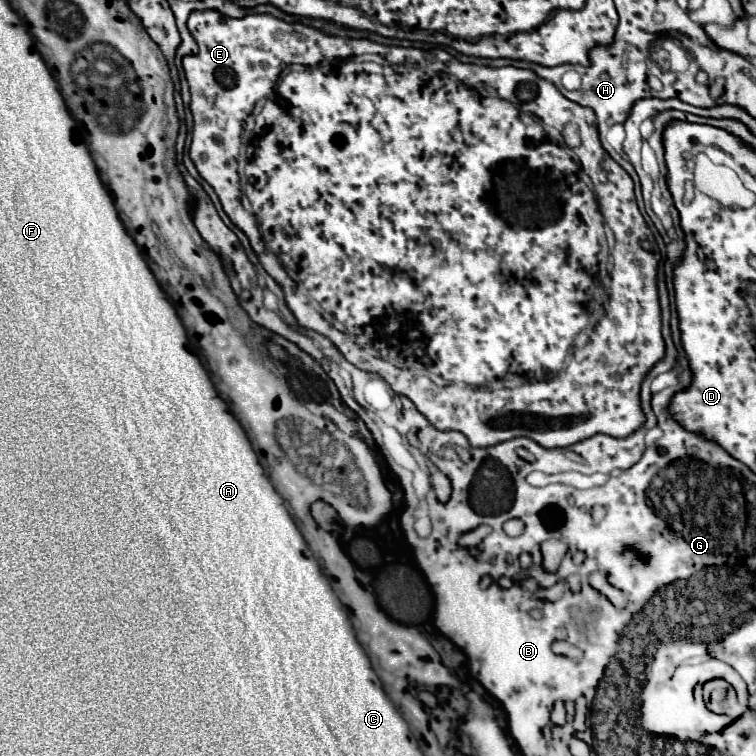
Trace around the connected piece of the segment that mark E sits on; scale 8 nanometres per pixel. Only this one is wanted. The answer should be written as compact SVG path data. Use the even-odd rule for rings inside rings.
M205 9L205 11L193 11L193 13L191 13L191 15L189 15L189 21L187 21L187 27L189 27L189 31L191 31L191 35L193 35L193 37L195 37L195 41L197 41L197 45L199 45L199 53L195 53L195 55L185 55L185 57L183 57L183 69L185 69L185 77L187 77L187 83L189 83L189 89L191 89L191 105L189 105L189 107L191 107L191 113L193 113L193 121L195 121L195 123L193 123L193 139L191 139L191 147L189 147L189 157L191 157L191 161L193 161L193 163L195 163L195 167L197 167L197 171L199 171L199 175L201 175L201 177L203 177L203 179L205 179L205 181L207 181L207 183L209 183L209 185L211 185L211 187L213 187L213 189L215 189L215 193L217 193L217 197L219 197L219 201L221 201L221 205L223 205L223 211L225 211L225 213L227 213L227 217L229 217L229 219L231 219L231 223L235 223L235 225L237 225L237 227L239 227L239 229L241 229L241 231L243 231L243 233L245 233L245 235L247 235L247 237L249 237L249 243L251 243L251 247L253 247L253 251L255 251L255 255L257 255L257 259L259 259L259 261L261 261L261 265L263 265L263 267L265 267L265 271L267 271L267 273L269 273L269 275L271 275L271 277L273 277L273 279L275 279L275 281L277 281L277 283L279 283L279 285L281 285L281 289L283 289L283 293L285 293L285 303L287 303L287 307L289 307L289 309L291 309L291 313L293 313L293 315L295 315L295 319L297 319L297 323L299 323L299 325L301 325L301 327L305 327L305 329L313 329L313 331L317 331L317 333L321 333L321 335L325 335L325 337L327 337L327 339L331 339L331 341L333 341L333 345L335 345L335 347L337 347L337 349L339 349L339 351L341 351L341 353L343 353L343 357L345 357L345 359L347 359L347 361L349 361L349 363L353 363L353 365L355 365L355 367L357 367L357 369L363 369L363 371L369 371L369 373L377 373L377 375L379 375L379 377L381 377L381 379L385 379L385 381L387 381L387 383L389 383L389 385L391 385L391 389L393 389L393 391L395 391L395 393L397 393L397 395L405 395L405 397L409 397L409 399L411 399L411 401L413 401L413 405L415 405L415 407L417 407L417 411L419 411L419 413L421 413L421 415L425 415L425 419L427 419L427 421L429 421L429 423L431 423L431 425L433 425L433 427L435 427L435 429L439 429L439 431L459 431L459 433L463 433L463 435L465 435L465 437L467 437L467 439L469 439L469 443L471 443L471 447L491 447L491 445L497 445L497 443L503 443L503 441L509 441L509 439L515 439L515 437L529 437L529 439L533 439L533 441L535 441L535 443L539 443L539 445L541 445L541 447L545 447L545 449L555 449L555 447L569 447L569 445L573 445L573 443L577 443L577 441L583 441L583 439L589 439L589 437L593 437L593 435L597 435L597 433L603 433L603 435L611 435L611 437L619 437L619 439L621 439L621 437L627 437L627 435L631 435L631 433L635 433L635 431L637 431L637 429L639 429L639 427L643 427L643 423L645 423L645 415L643 415L643 409L641 409L641 399L639 399L639 391L641 391L641 383L643 383L643 379L645 379L645 375L647 375L647 373L649 373L649 371L651 371L651 369L653 369L653 365L655 365L655 363L657 363L657 361L661 361L661 359L663 359L663 357L665 357L665 341L663 341L663 335L661 335L661 307L659 307L659 291L657 291L657 265L659 265L659 259L661 259L661 255L659 255L659 247L657 247L657 241L655 241L655 237L653 237L653 233L651 233L651 229L649 229L649 227L647 227L647 223L645 223L645 219L643 219L643 215L641 215L641 211L639 211L639 207L637 207L637 201L635 201L635 193L633 193L633 179L631 179L631 177L629 177L629 175L627 175L627 171L625 171L625 169L623 169L623 167L621 167L621 165L617 165L617 163L615 163L615 161L613 161L613 159L611 159L611 155L609 155L609 153L607 153L607 151L605 151L605 149L603 149L603 147L601 147L601 141L599 141L599 133L597 133L597 117L595 117L595 113L593 113L593 109L589 109L589 107L583 107L583 105L579 105L579 103L573 103L573 101L569 101L569 99L567 99L567 97L565 97L565 95L561 95L561 91L559 91L559 89L557 89L557 87L555 87L555 85L553 85L553 83L551 83L551 81L545 81L545 79L541 79L541 77L539 77L539 75L537 75L537 73L533 73L533 71L531 71L531 69L517 69L517 67L511 67L511 65L507 65L507 67L485 67L485 65L471 65L471 63L461 63L461 61L457 61L457 59L455 59L455 57L453 57L453 55L449 55L449 53L447 53L447 51L443 51L443 49L431 49L431 51L423 51L423 49L417 49L417 47L389 47L389 45L381 45L381 43L375 43L375 41L369 41L369 39L345 39L345 37L335 37L335 35L327 35L327 33L323 33L323 31L319 31L319 29L315 29L315 27L309 27L309 25L303 25L303 23L287 23L287 21L283 21L283 19L277 19L277 17L273 17L273 15L267 15L267 13L265 13L265 15L245 15L245 17L241 17L241 19L233 19L233 17L227 17L227 15L223 15L223 13L219 13L219 11L211 11L211 9ZM363 53L379 53L379 55L383 55L383 57L385 57L385 59L387 59L387 61L393 61L393 63L401 63L401 61L413 61L413 63L437 63L437 69L445 69L445 71L447 71L447 73L445 73L445 71L435 71L435 75L431 75L431 77L429 77L429 75L427 75L427 73L425 73L425 71L421 71L421 69L431 69L431 65L429 65L429 67L421 67L421 65L413 65L413 63L401 63L401 65L393 65L393 63L389 63L389 65L379 65L379 63L373 63L373 61L355 61L355 59L353 59L353 57L355 57L355 55L363 55ZM291 63L299 63L299 65L305 65L305 71L289 71L289 73L287 73L287 75L285 75L285 77L283 77L283 79L281 79L281 83L279 83L279 85L277 85L277 95L273 95L273 93L271 93L271 91L273 91L273 87L275 87L275 83L277 83L277 79L279 79L279 73L281 73L281 71L283 71L283 67L287 67L287 65L291 65ZM261 97L267 97L267 101L273 101L273 107L271 107L271 103L269 103L269 105L265 105L265 107L263 107L263 111L261 111L261 113L259 113L259 115L257 115L257 117L255 117L255 129L253 129L253 139L251 139L251 143L253 143L253 147L255 147L255 151L253 151L253 157L251 157L251 161L248 161L248 159L247 159L247 158L246 158L246 154L245 154L245 153L246 153L246 149L247 149L247 148L245 148L245 147L247 147L247 146L248 146L248 144L247 144L247 142L246 142L246 141L245 141L245 139L244 139L244 138L242 138L242 137L241 137L241 133L243 133L243 125L245 125L245 119L247 119L247 115L249 115L249 113L251 113L251 111L253 111L253 105L255 105L255 103L257 103L257 101L259 101L259 99L261 99ZM533 115L537 115L537 117L539 117L539 119L541 119L541 121L543 121L543 123L547 123L547 125L551 125L551 127L555 127L555 129L563 129L563 125L565 125L565 123L571 123L571 121L573 121L573 123L577 123L577 125L579 125L579 135L581 135L581 145L579 145L579 147L575 147L575 153L576 153L576 156L577 156L577 157L578 157L578 159L579 159L579 161L580 161L580 163L581 163L581 166L580 166L580 164L579 164L579 162L577 162L577 161L575 161L575 159L573 159L573 157L571 157L571 155L569 155L569 153L567 153L567 149L565 149L565 147L559 147L559 145L557 145L557 141L553 141L553 139L551 139L551 137L547 137L547 133L545 133L545 129L543 129L543 127L541 127L541 125L539 125L539 123L537 123L537 121L535 121L535 117L533 117ZM586 173L587 173L587 174L588 174L588 175L589 175L589 177L591 177L591 179L593 179L593 185L595 185L595 187L593 187L593 191L594 191L594 193L593 193L593 191L591 191L591 187L589 187L589 185L587 185L587 183L585 183L585 181L583 181L583 179L582 179L582 177L581 177L581 176L582 176L582 175L584 175L584 174L585 174L585 175L586 175ZM237 177L239 177L239 179L240 179L240 181L239 181L239 183L240 183L240 188L241 188L241 191L242 191L242 193L243 193L243 197L242 197L242 200L241 200L241 201L237 201L237 197L241 197L241 193L237 193ZM343 249L345 249L345 251L347 251L347 257L351 257L351 259L353 259L353 265L347 265L347 267L345 267L345 265L343 265ZM591 279L595 279L595 282L593 282L593 283L592 283L592 287L593 287L593 286L595 286L595 285L596 285L596 283L597 283L597 285L596 285L596 286L599 286L599 287L598 287L598 289L597 289L597 291L596 291L596 292L594 292L594 293L593 293L593 297L591 297ZM606 280L608 280L608 281L609 281L609 287L610 287L610 280L611 280L611 289L613 289L613 293L611 293L611 299L609 299L609 301L607 301L607 305L605 305L605 309L607 309L607 315L605 315L605 317L603 317L603 319L601 319L601 321L599 321L599 325L597 325L597 327L595 327L595 329L593 329L593 328L594 328L594 326L593 326L593 327L591 327L591 326L590 326L590 328L589 328L589 326L588 326L588 327L587 327L587 325L589 325L589 311L587 311L587 307L591 307L591 306L592 306L592 302L595 302L595 303L596 303L596 304L595 304L595 306L599 306L599 307L600 307L600 287L601 287L601 288L602 288L602 289L603 289L603 290L604 290L604 282L605 282L605 281L606 281ZM362 333L363 333L363 341L356 341L356 338L357 338L357 336L358 336L358 335L360 335L360 334L362 334ZM345 334L347 334L347 335L349 335L349 337L351 337L351 336L353 336L353 337L355 337L355 343L356 343L356 344L357 344L357 345L359 345L359 346L360 346L360 347L357 347L357 345L355 345L355 343L353 343L353 341L351 341L351 339L349 339L349 337L347 337L347 335L345 335ZM369 344L371 344L371 346L372 346L372 347L371 347L371 348L370 348L370 349L364 349L364 348L361 348L361 347L363 347L363 346L368 346L368 345L369 345ZM521 377L525 377L525 379L527 379L527 381L525 381L525 383L529 383L529 385L525 385L525 383L523 383L523 385L521 385L521 389L505 389L505 387L503 387L503 389L495 389L495 391L489 391L489 389L485 389L485 387L481 387L481 385L485 385L485 383L489 383L489 381L493 381L493 380L494 380L494 379L496 379L496 378L501 378L501 379L503 379L503 381L513 381L513 379L521 379Z

